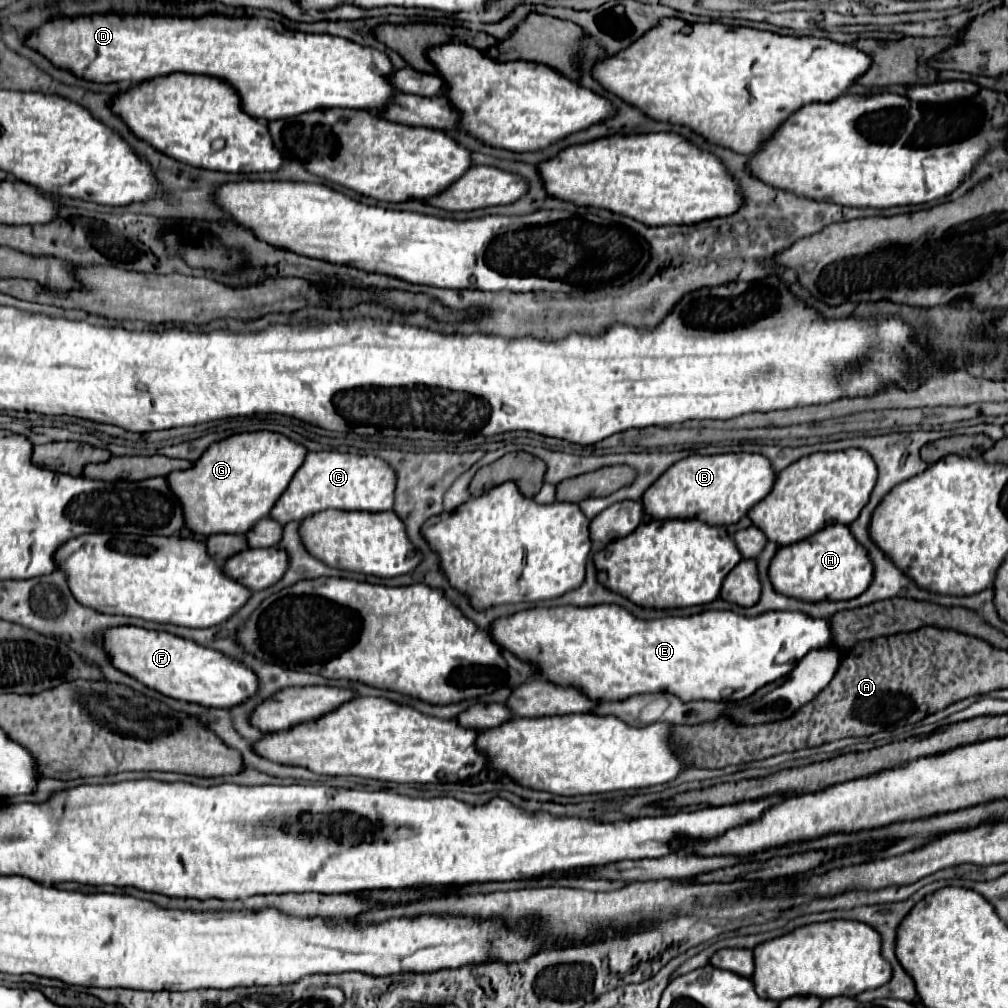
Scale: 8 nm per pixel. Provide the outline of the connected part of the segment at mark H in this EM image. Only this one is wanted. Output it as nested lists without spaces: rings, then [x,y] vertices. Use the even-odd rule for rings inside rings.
[[[826,526],[826,530],[820,530],[802,542],[780,546],[770,562],[768,574],[774,590],[790,598],[806,602],[850,600],[870,586],[872,562],[846,526]]]

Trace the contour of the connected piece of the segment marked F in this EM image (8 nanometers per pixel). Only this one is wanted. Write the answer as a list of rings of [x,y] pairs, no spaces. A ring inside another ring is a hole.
[[[116,626],[102,632],[102,648],[116,670],[174,700],[186,700],[212,708],[230,708],[258,690],[256,674],[244,664],[168,632]]]

